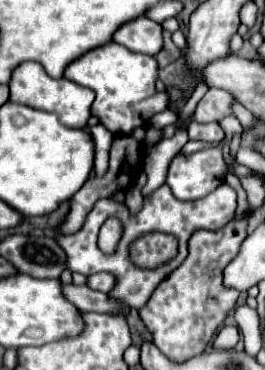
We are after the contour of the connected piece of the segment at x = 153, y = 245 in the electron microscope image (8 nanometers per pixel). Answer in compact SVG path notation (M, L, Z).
M149 232L131 242L129 256L137 268L153 270L177 256L177 240L165 232Z

